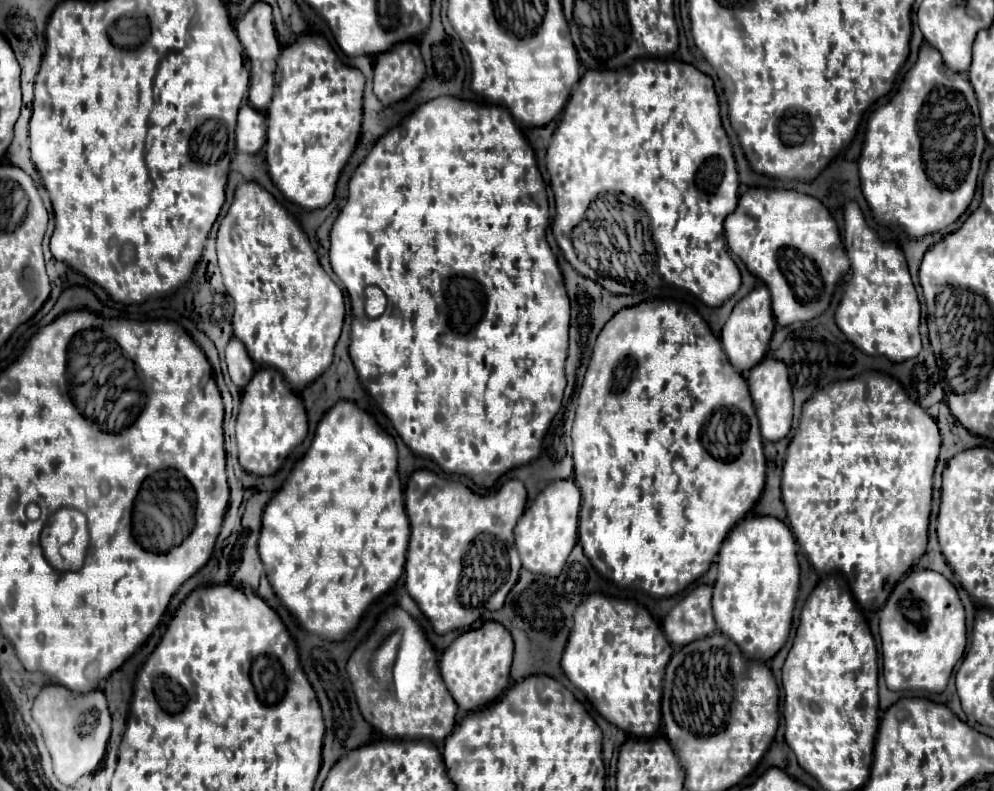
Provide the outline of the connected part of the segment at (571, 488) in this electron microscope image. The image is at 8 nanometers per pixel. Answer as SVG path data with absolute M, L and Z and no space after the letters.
M555 480L543 492L539 492L539 496L523 512L523 516L515 526L515 546L519 550L523 568L545 576L561 574L567 556L577 544L579 506L581 506L581 492L573 480Z

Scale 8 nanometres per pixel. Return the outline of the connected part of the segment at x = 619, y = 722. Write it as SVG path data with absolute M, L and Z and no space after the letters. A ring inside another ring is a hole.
M595 592L575 610L574 626L561 658L561 668L571 684L591 700L603 718L633 736L649 738L657 732L661 722L661 682L671 652L673 648L669 640L645 606Z

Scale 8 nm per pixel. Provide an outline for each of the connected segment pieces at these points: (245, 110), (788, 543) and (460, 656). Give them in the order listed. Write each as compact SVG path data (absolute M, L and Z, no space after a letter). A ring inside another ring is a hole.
M243 104L237 116L237 150L255 154L267 140L265 114L249 104Z
M773 516L741 520L717 554L717 582L713 586L717 628L731 636L751 660L771 660L789 636L797 590L799 564L791 530Z
M485 622L477 630L461 634L441 656L441 676L461 710L477 710L497 700L509 684L513 638L499 622Z

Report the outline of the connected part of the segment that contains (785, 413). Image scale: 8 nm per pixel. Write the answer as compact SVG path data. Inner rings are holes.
M767 356L755 368L751 368L747 382L749 382L751 398L753 398L755 412L761 424L761 436L771 442L785 438L791 430L791 420L793 420L793 396L791 396L791 384L789 384L785 362Z

